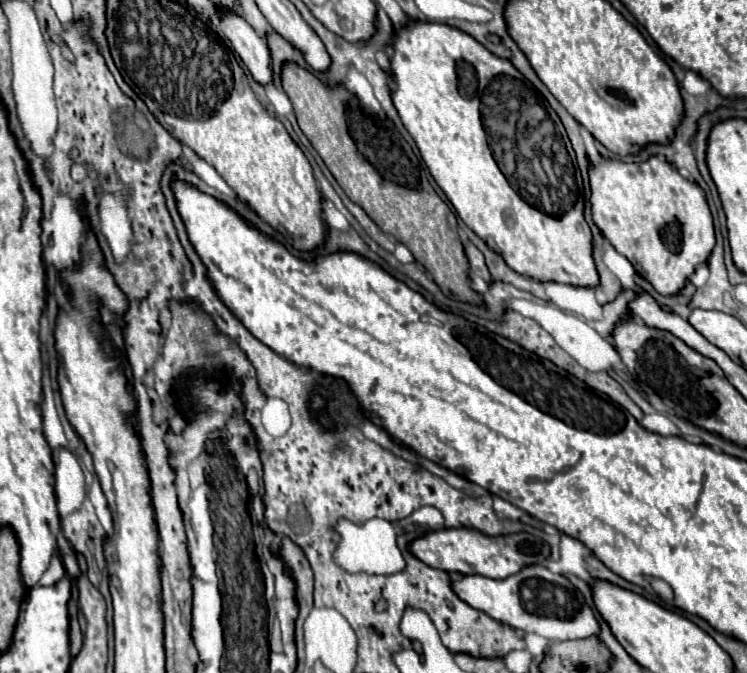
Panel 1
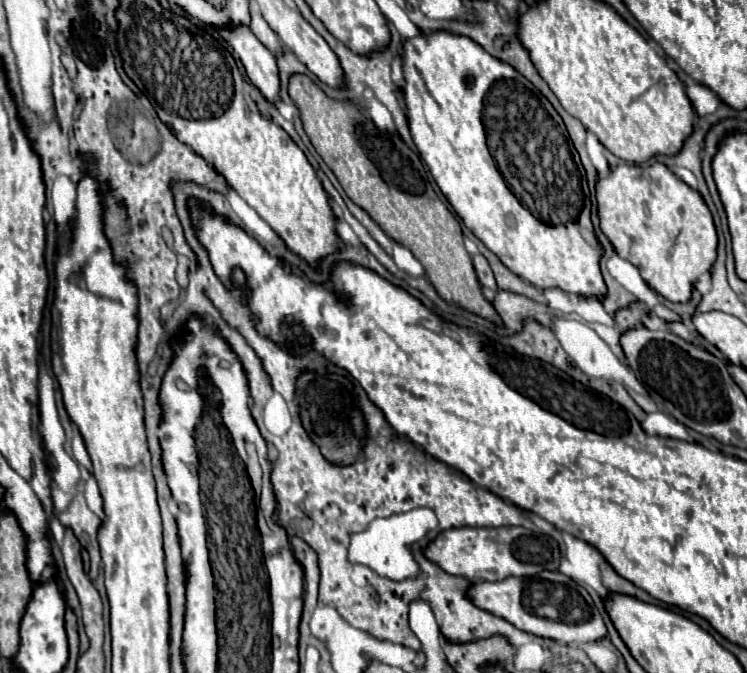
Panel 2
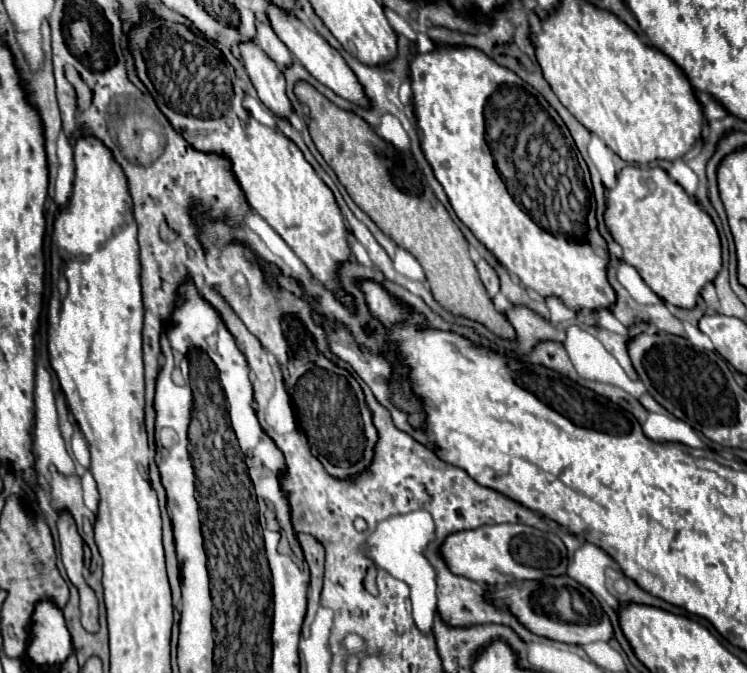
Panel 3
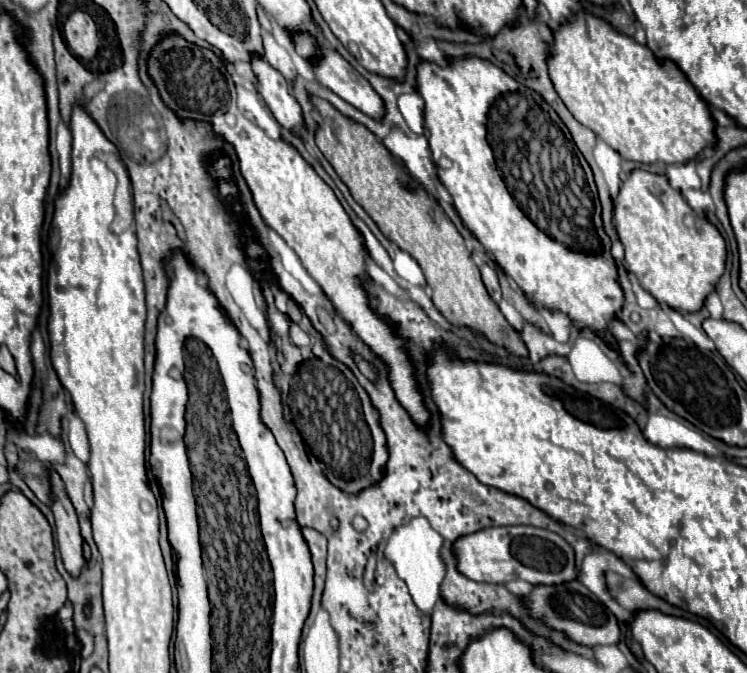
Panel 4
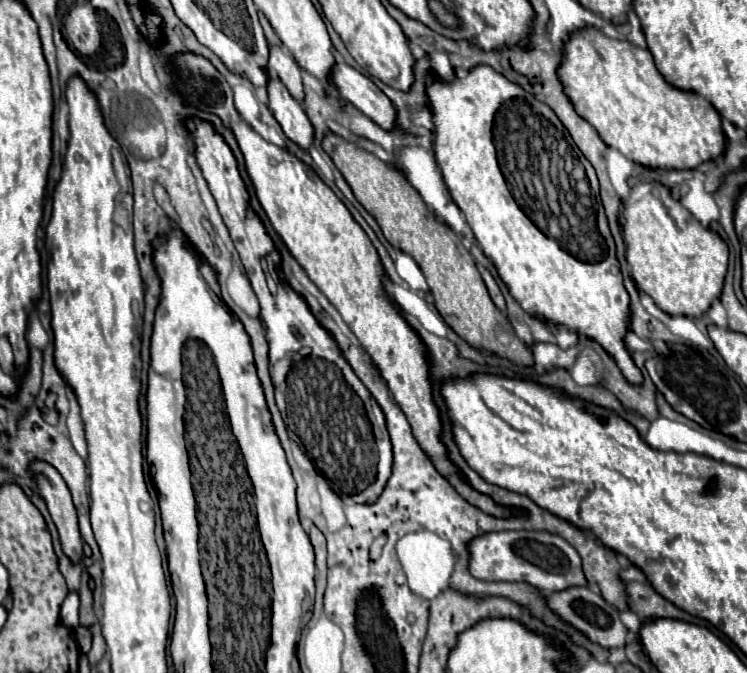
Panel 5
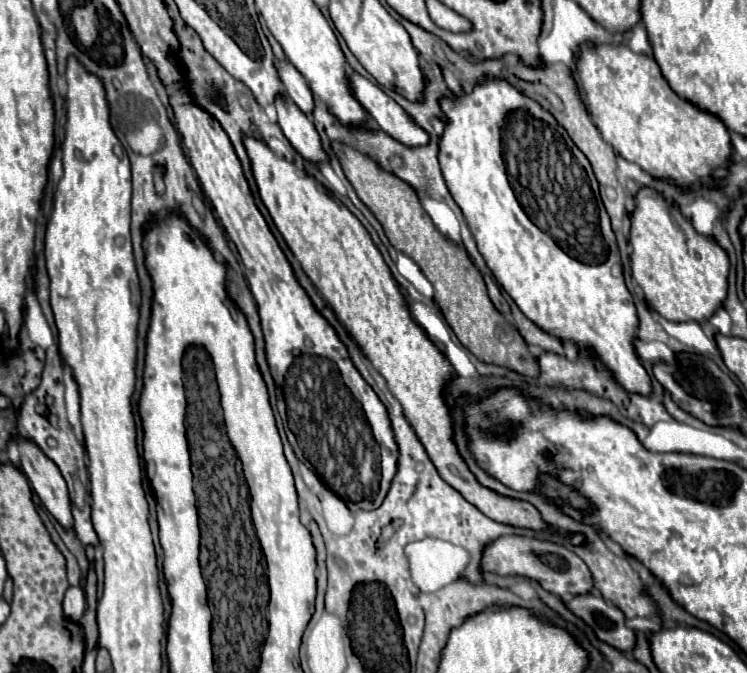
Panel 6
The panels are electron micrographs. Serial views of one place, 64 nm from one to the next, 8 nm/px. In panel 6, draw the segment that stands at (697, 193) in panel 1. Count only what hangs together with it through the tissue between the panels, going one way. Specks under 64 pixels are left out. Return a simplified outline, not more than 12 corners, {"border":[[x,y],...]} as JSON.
{"border":[[644,186],[632,276],[672,322],[722,306],[728,254]]}

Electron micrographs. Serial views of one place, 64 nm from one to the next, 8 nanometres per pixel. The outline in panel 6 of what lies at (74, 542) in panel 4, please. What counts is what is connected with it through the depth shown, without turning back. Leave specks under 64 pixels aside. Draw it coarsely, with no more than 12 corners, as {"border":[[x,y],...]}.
{"border":[[20,440],[20,466],[46,510],[72,530],[72,502],[56,464]]}

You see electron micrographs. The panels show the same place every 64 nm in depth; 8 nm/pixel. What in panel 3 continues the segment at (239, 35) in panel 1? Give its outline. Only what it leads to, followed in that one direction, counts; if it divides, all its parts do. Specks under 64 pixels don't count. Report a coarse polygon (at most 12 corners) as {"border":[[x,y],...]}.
{"border":[[254,40],[238,50],[260,100],[286,118],[292,106],[280,68]]}

